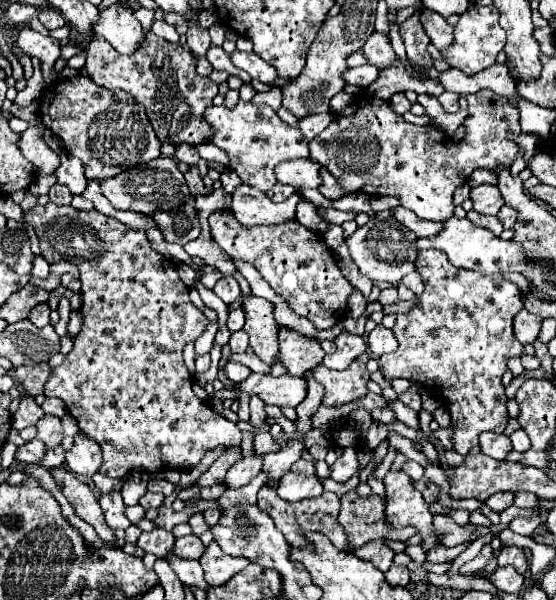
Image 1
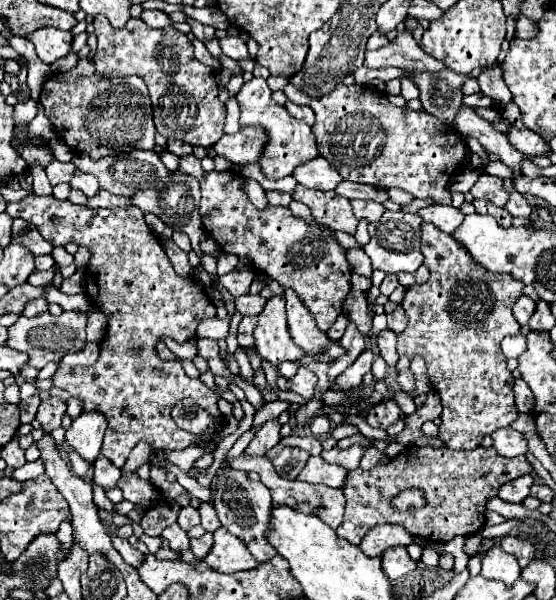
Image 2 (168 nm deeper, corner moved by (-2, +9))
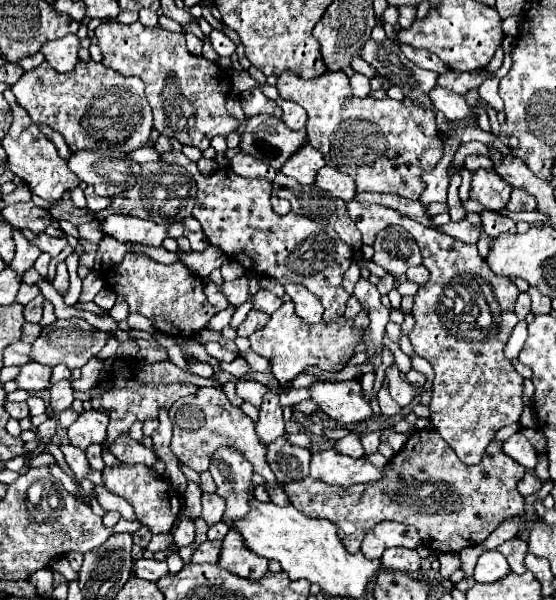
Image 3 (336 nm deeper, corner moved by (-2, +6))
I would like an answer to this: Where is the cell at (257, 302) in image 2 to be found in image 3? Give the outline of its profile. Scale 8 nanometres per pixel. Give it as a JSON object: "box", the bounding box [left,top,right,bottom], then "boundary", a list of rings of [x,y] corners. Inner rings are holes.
{"box":[254,289,282,313],"boundary":[[[262,289],[254,295],[254,307],[260,309],[260,311],[274,313],[280,305],[282,305],[282,299],[278,295],[274,295],[272,291],[268,291],[268,289]]]}

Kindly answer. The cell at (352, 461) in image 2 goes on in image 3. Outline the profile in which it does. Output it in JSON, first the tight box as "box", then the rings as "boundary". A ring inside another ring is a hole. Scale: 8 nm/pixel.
{"box":[336,433,364,459],"boundary":[[[350,433],[350,435],[346,435],[344,439],[340,439],[340,441],[336,443],[336,449],[338,449],[340,453],[344,453],[344,455],[354,457],[354,459],[360,459],[360,457],[364,455],[364,449],[362,449],[362,443],[360,443],[360,437],[358,437],[356,433]]]}

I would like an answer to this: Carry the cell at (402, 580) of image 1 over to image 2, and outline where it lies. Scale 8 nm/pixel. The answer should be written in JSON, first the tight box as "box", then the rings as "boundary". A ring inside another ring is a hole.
{"box":[382,546,416,580],"boundary":[[[404,546],[390,548],[382,556],[382,570],[390,580],[398,580],[398,578],[410,574],[414,568],[416,568],[416,562],[408,556]]]}

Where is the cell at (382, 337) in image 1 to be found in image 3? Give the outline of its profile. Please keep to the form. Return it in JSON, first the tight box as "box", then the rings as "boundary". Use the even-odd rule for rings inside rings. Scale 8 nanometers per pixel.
{"box":[386,365,416,407],"boundary":[[[396,365],[386,369],[386,379],[388,379],[388,389],[390,389],[390,397],[400,405],[400,407],[408,407],[414,397],[416,397],[416,389],[402,379],[402,373],[398,371]]]}

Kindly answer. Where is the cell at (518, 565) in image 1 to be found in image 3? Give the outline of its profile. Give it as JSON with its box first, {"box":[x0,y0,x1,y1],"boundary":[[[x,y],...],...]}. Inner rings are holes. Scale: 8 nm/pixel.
{"box":[498,539,528,573],"boundary":[[[510,539],[506,543],[502,543],[498,547],[498,551],[508,559],[510,563],[510,571],[512,573],[524,573],[526,567],[524,567],[524,555],[528,551],[528,543],[524,539]]]}

